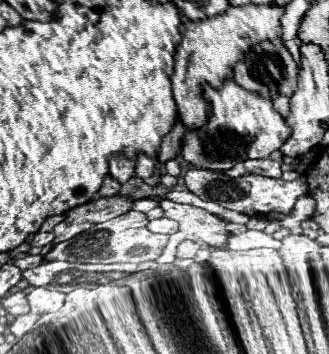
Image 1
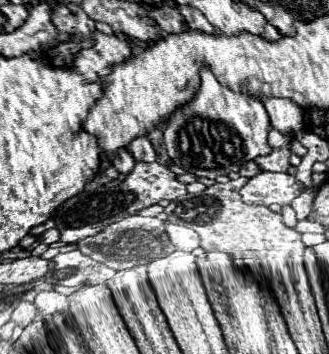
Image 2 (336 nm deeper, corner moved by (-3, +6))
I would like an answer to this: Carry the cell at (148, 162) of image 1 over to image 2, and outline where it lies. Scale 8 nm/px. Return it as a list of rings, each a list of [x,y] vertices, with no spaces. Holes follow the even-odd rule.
[[[137,137],[129,143],[129,151],[135,157],[135,161],[145,161],[145,163],[153,163],[155,161],[155,149],[149,143],[147,137]]]

